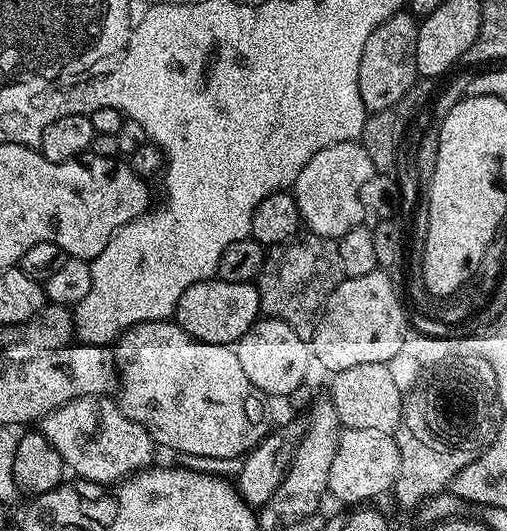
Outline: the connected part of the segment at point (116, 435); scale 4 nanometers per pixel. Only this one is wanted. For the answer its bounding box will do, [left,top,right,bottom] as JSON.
[41,396,157,484]

